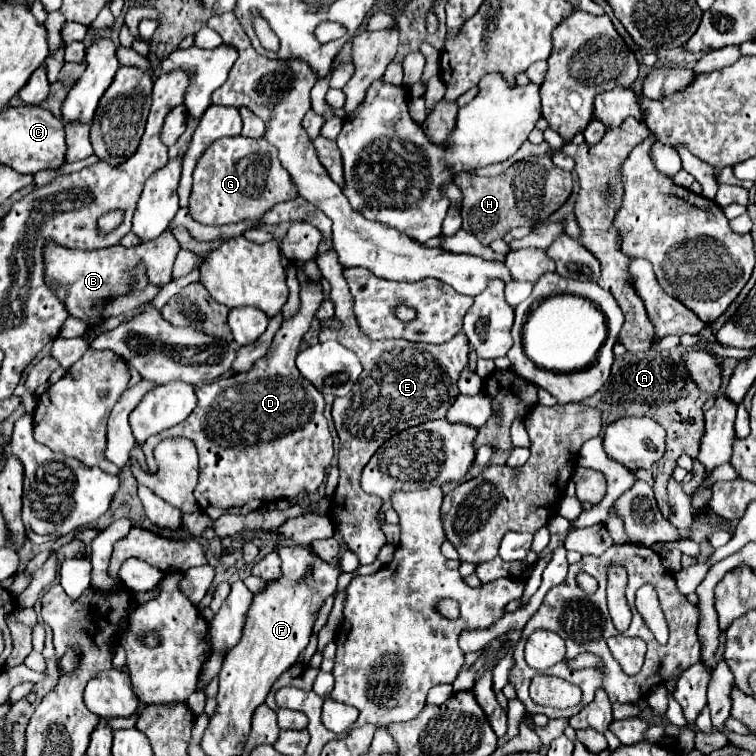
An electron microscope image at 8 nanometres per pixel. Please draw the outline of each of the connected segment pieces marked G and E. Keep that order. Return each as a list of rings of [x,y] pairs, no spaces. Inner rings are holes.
[[[235,136],[213,142],[199,158],[193,172],[189,210],[199,224],[223,226],[243,220],[259,222],[265,210],[293,198],[297,198],[297,192],[291,192],[291,176],[281,166],[277,148],[261,138]]]
[[[329,250],[327,254],[317,256],[317,266],[323,278],[331,284],[331,300],[335,304],[335,316],[343,322],[339,330],[323,328],[319,340],[337,340],[345,348],[353,350],[361,364],[363,372],[357,380],[357,386],[333,402],[333,422],[339,434],[339,486],[335,500],[331,504],[331,520],[343,536],[343,542],[353,550],[361,564],[375,562],[379,550],[385,546],[385,534],[381,530],[381,506],[383,500],[361,490],[361,466],[369,462],[373,450],[383,446],[395,432],[411,428],[415,424],[445,418],[449,406],[459,396],[457,378],[467,366],[467,338],[463,332],[455,334],[445,344],[417,344],[407,340],[371,340],[361,334],[357,318],[353,314],[353,296],[343,278],[343,268],[337,262],[337,252]]]

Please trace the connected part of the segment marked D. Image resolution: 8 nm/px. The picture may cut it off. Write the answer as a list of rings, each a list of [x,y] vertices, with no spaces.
[[[301,286],[299,296],[299,312],[283,322],[269,354],[259,358],[253,370],[219,378],[197,388],[197,406],[191,416],[143,444],[149,472],[157,472],[153,450],[161,440],[185,436],[195,442],[199,452],[195,500],[213,520],[231,510],[237,514],[253,512],[269,502],[297,496],[303,488],[315,492],[325,480],[325,470],[333,460],[333,440],[323,416],[323,396],[311,382],[301,378],[295,366],[299,342],[315,318],[323,290],[319,286]]]

